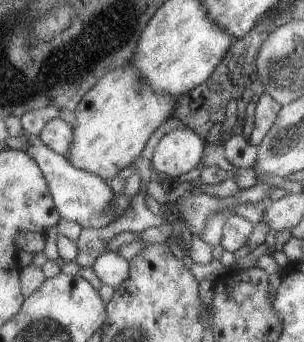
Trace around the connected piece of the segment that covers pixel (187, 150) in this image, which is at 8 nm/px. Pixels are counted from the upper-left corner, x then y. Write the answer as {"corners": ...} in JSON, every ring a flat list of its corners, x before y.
{"corners":[[188,127,164,135,153,153,154,172,164,172,167,178,192,172,204,156,206,143,206,137]]}

